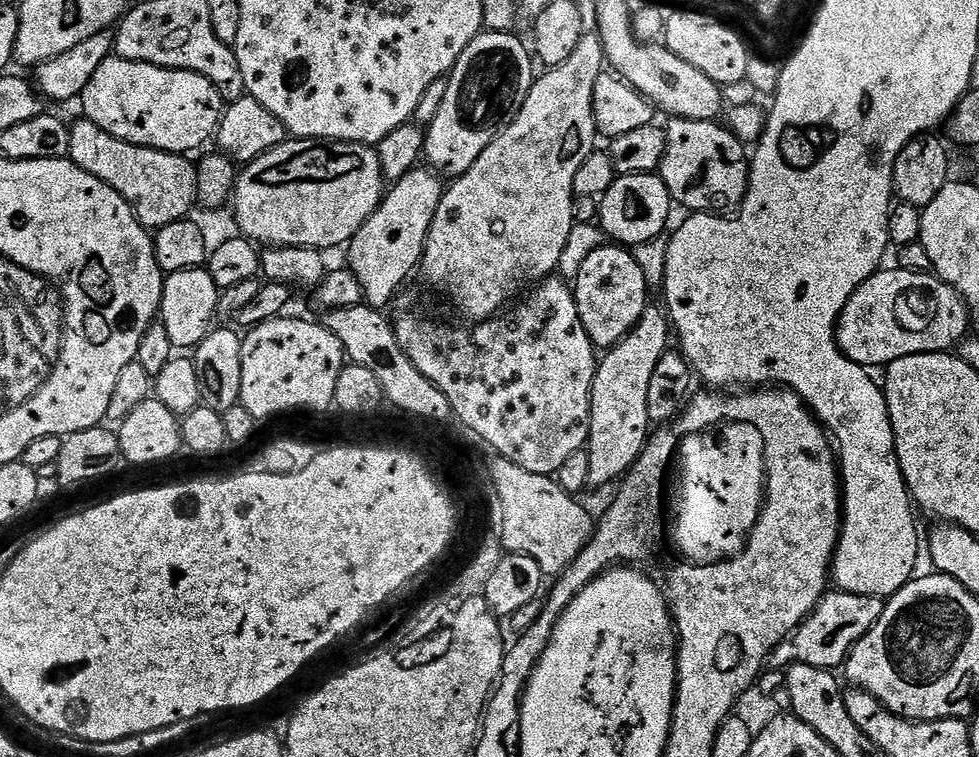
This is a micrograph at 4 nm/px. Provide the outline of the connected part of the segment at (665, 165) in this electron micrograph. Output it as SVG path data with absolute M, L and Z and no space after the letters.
M676 118L669 124L666 154L658 174L666 182L673 201L689 208L687 211L692 214L728 214L739 209L748 193L750 156L745 145L720 122Z

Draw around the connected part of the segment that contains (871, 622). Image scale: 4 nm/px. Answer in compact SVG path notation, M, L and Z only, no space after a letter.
M839 590L827 591L792 636L771 652L769 667L775 671L786 670L794 664L818 666L820 669L829 670L841 667L857 641L877 624L878 618L882 618L885 603L883 596L854 595Z

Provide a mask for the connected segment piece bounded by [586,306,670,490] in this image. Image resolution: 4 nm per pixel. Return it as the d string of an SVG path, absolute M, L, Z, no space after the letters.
M650 306L638 322L612 348L599 357L590 398L590 430L586 451L590 458L588 488L615 485L642 454L650 435L646 398L658 358L670 351L670 321L663 307Z

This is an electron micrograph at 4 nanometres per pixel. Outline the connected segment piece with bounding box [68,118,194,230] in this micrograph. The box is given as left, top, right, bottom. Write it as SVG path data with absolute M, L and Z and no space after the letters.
M80 118L70 128L68 156L79 168L113 188L149 230L165 228L170 222L183 220L191 213L188 211L192 208L192 200L194 204L194 164L188 161L191 159L187 155L122 142L122 138L106 134L102 126Z

